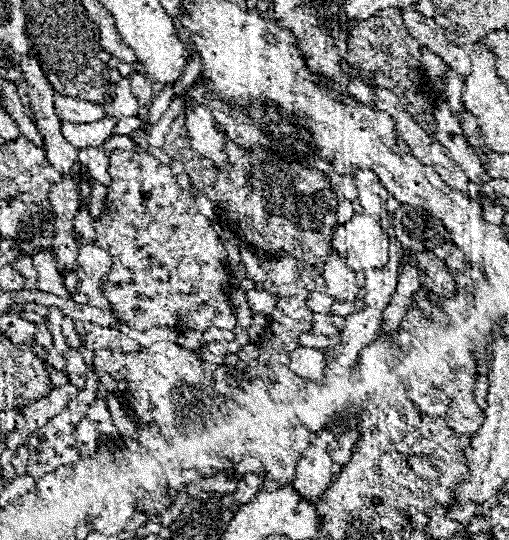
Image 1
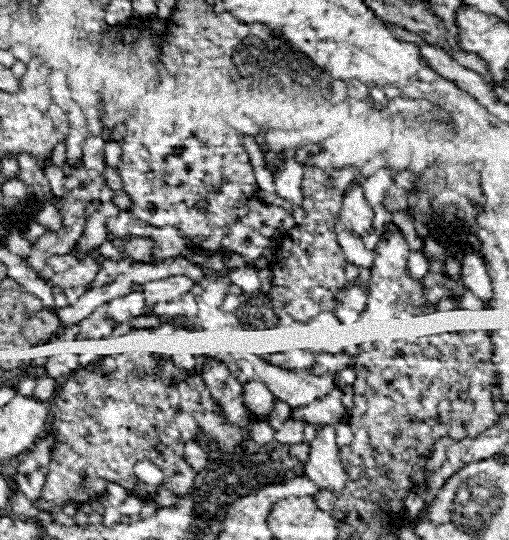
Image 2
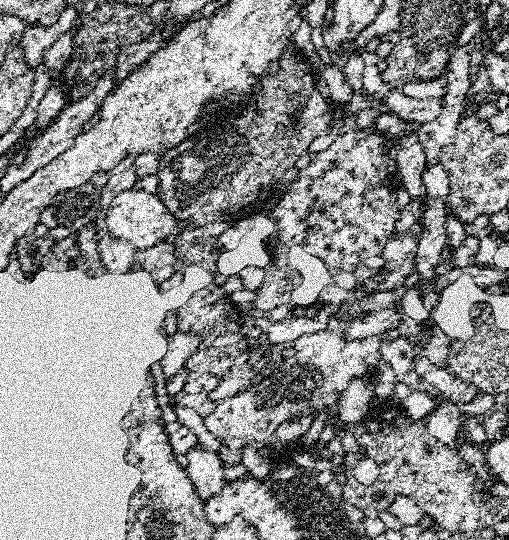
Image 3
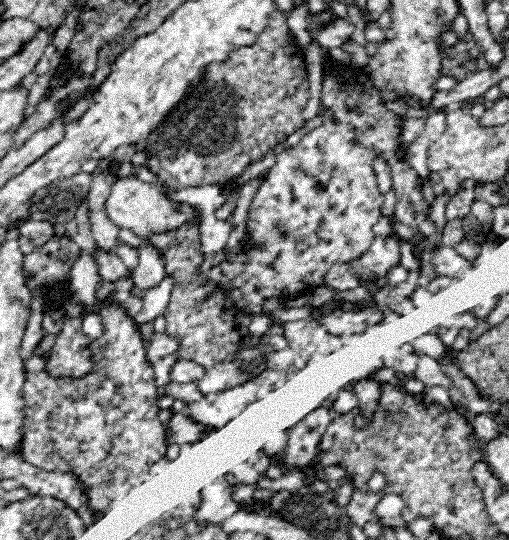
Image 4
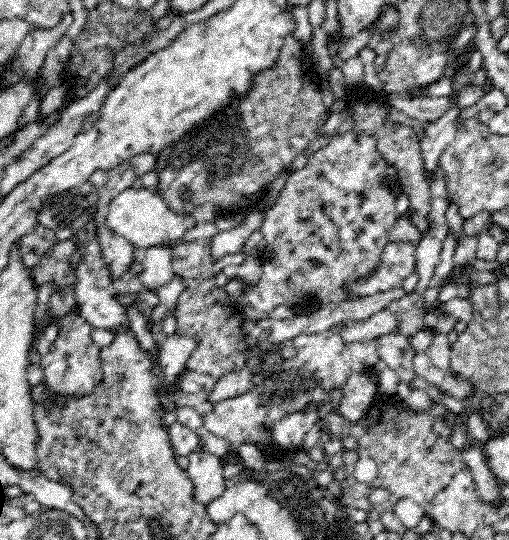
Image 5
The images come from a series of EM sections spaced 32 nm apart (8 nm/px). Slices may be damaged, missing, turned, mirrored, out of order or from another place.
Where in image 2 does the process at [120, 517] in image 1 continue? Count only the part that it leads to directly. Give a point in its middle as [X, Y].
[115, 494]

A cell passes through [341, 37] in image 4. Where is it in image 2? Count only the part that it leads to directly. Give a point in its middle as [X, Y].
[143, 4]

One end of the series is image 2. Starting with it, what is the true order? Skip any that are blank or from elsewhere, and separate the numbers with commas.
2, 4, 5, 3, 1

